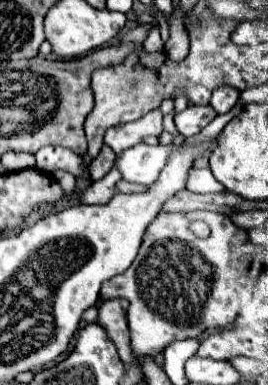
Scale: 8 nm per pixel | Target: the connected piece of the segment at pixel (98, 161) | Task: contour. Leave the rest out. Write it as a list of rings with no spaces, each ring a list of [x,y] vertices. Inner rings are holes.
[[[103,145],[101,153],[99,153],[99,155],[91,161],[91,165],[89,165],[89,175],[91,175],[91,179],[93,179],[93,181],[103,179],[103,177],[111,171],[115,159],[117,159],[117,155],[113,153],[113,149],[109,149],[107,145]]]

